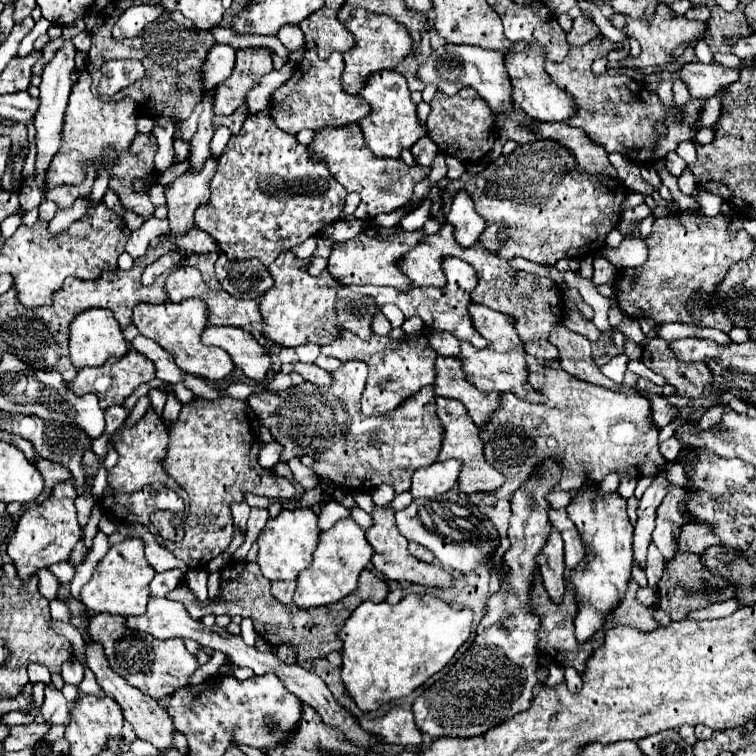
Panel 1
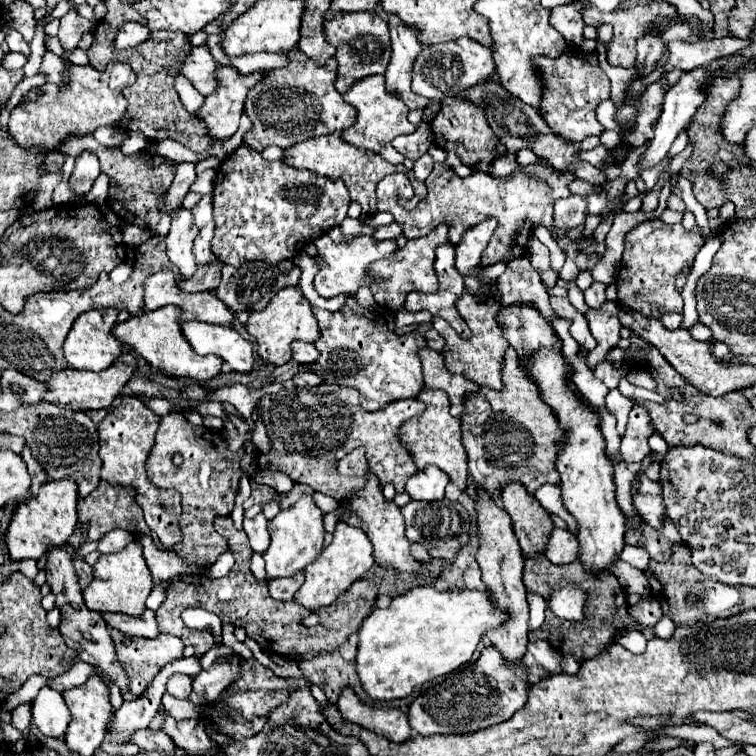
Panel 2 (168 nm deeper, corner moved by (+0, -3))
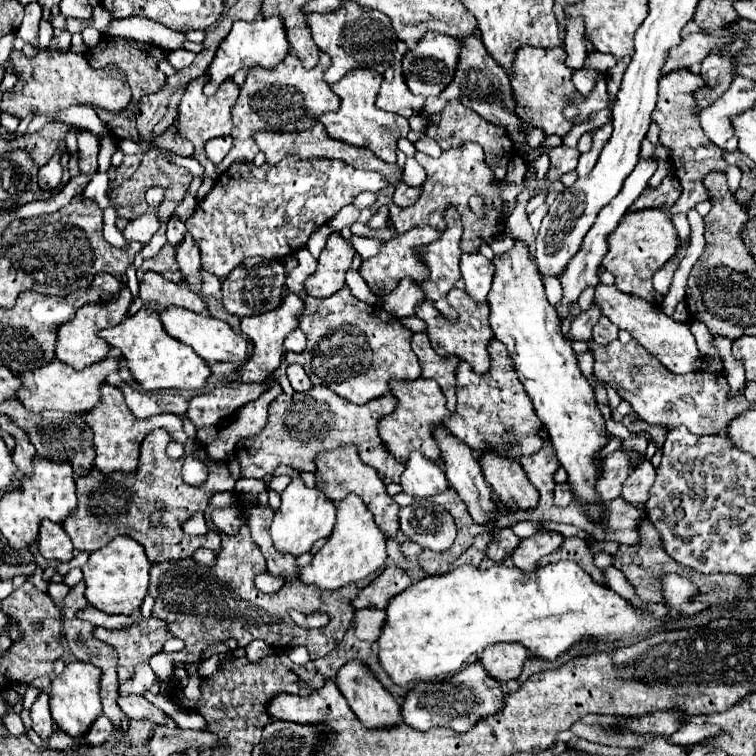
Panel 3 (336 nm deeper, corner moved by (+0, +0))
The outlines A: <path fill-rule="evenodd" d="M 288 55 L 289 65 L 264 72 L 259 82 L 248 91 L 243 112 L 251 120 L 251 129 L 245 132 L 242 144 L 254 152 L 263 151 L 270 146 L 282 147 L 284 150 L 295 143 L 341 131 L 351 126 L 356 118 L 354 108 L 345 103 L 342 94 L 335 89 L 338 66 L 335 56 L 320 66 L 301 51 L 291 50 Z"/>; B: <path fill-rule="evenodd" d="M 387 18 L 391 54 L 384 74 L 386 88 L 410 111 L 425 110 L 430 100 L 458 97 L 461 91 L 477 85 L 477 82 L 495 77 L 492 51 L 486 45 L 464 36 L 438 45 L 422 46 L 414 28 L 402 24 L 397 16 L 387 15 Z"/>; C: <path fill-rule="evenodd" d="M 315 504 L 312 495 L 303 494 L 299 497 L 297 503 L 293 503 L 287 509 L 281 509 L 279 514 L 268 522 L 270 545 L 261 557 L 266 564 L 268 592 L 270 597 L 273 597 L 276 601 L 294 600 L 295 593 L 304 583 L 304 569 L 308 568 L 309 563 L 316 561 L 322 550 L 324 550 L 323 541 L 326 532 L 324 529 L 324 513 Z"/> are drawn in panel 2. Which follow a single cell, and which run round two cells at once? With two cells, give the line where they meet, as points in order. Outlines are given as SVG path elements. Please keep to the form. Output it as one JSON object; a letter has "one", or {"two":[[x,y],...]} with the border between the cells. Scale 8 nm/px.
{"A":"one","B":{"two":[[422,46],[421,50],[412,60],[411,89],[416,94],[424,96],[429,100]]},"C":{"two":[[303,572],[298,571],[289,576],[278,576],[268,579]]}}

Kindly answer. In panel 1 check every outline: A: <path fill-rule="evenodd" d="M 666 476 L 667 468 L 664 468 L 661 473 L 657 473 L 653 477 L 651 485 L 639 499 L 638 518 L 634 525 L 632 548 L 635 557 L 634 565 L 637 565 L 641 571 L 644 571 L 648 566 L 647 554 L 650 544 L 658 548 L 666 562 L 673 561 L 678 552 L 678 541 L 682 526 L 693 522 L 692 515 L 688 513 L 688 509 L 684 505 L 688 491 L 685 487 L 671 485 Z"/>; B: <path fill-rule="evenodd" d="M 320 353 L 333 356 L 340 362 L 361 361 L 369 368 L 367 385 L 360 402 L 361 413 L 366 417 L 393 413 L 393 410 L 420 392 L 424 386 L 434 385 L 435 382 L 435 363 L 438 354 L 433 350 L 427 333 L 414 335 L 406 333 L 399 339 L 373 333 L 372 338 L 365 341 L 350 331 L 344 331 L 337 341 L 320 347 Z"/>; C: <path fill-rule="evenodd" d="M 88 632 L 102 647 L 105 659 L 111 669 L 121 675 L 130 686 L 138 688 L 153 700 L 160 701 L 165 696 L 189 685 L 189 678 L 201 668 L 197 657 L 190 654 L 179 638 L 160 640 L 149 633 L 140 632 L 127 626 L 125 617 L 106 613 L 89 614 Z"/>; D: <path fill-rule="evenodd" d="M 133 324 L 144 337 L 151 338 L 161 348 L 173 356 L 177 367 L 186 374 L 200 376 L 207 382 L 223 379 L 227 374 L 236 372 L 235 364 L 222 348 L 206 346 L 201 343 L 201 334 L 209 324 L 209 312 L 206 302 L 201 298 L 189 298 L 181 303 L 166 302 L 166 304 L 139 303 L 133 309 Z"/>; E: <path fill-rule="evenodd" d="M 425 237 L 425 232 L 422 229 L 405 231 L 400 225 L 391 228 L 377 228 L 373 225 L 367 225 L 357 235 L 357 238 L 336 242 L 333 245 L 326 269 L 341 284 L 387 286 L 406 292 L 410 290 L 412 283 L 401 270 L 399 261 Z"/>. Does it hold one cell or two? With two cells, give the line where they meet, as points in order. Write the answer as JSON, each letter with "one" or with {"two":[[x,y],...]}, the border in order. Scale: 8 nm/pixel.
{"A":{"two":[[670,484],[655,511],[655,524],[651,532],[652,543]]},"B":"one","C":"one","D":"one","E":"one"}

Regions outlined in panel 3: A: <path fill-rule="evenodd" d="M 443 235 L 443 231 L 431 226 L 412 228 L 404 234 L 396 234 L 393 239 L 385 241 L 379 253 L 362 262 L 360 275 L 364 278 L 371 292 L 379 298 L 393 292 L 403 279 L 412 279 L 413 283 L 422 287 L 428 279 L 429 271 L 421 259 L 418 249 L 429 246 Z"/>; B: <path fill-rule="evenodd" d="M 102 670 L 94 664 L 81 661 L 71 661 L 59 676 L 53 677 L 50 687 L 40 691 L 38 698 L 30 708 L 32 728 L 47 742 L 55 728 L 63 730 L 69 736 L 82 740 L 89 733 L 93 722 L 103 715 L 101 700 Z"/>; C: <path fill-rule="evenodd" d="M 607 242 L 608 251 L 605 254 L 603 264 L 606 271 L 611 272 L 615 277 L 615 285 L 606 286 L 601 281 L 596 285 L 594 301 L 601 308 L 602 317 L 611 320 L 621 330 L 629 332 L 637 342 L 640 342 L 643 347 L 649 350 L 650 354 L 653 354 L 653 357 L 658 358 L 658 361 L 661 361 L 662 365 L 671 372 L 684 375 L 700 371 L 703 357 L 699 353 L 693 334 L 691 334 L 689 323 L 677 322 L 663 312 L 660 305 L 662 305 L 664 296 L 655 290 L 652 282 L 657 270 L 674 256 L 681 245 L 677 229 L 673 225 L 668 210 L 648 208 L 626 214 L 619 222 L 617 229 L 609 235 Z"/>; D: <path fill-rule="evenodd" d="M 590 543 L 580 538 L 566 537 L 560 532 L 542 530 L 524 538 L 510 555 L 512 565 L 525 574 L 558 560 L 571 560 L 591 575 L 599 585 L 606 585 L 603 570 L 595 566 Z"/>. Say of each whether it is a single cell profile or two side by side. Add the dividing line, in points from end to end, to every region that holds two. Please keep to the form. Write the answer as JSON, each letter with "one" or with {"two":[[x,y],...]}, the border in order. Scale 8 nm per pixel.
{"A":"one","B":{"two":[[47,690],[50,714],[55,727]]},"C":{"two":[[615,285],[625,293],[636,295],[659,305]]},"D":{"two":[[565,536],[559,548],[541,557],[535,563],[535,569]]}}

